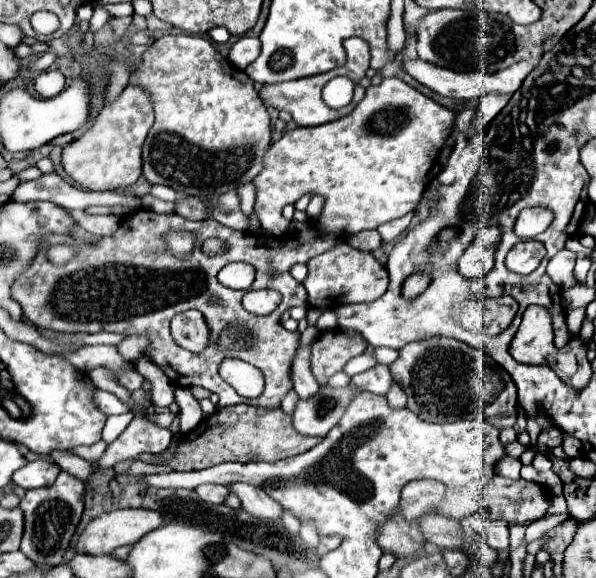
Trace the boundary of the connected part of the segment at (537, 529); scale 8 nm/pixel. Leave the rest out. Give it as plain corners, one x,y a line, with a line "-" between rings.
568,512
566,514
554,514
554,516
544,516
544,518
540,518
540,520
534,520
530,526
528,526
528,530
526,530
526,544
530,544
532,540
538,540
540,536
544,536
544,534
548,534
554,526
558,526
560,522
564,522
566,518
570,518
568,516

